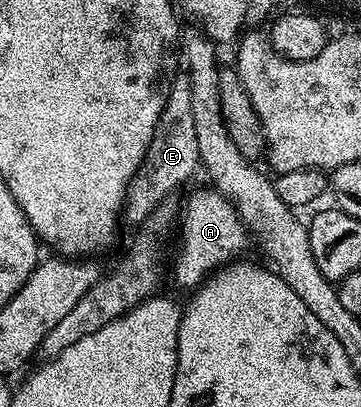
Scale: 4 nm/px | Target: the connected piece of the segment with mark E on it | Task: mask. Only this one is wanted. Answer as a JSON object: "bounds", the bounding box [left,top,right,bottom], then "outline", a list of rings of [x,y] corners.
{"bounds":[122,74,200,225],"outline":[[[180,74],[166,89],[161,116],[155,122],[155,132],[147,141],[147,153],[127,187],[122,215],[127,216],[129,223],[142,225],[151,211],[170,197],[167,195],[174,188],[181,187],[200,168],[197,129],[193,127],[193,90],[190,79]]]}

